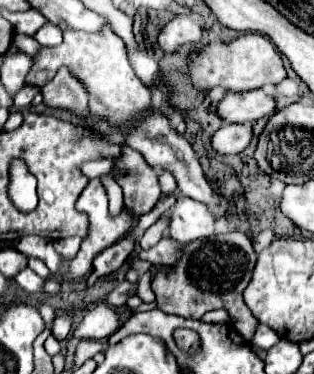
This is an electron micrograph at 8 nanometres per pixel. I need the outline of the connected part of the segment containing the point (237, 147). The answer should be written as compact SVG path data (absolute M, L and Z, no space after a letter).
M224 124L212 136L212 148L222 154L240 154L252 142L252 126L250 124Z

